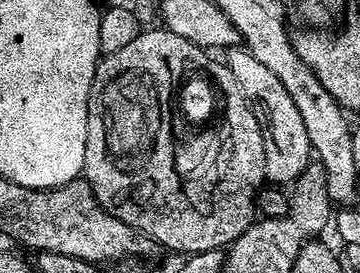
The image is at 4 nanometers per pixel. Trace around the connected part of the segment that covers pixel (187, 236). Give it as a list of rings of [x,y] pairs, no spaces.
[[[157,27],[142,31],[122,51],[107,54],[97,64],[96,74],[88,96],[88,122],[86,123],[86,151],[83,176],[104,210],[126,223],[131,229],[145,233],[157,246],[173,249],[176,253],[191,255],[202,251],[223,250],[251,227],[256,213],[259,183],[246,183],[246,197],[214,197],[212,205],[206,205],[196,189],[182,173],[170,135],[206,135],[210,131],[230,125],[230,113],[200,113],[206,109],[206,97],[182,99],[182,73],[224,73],[228,66],[207,57],[200,46],[174,35],[170,30]]]

